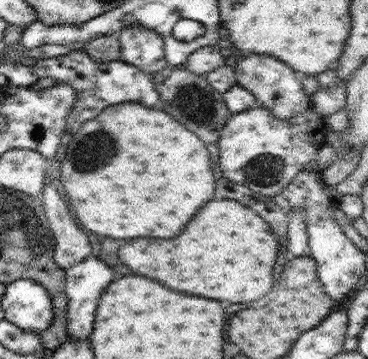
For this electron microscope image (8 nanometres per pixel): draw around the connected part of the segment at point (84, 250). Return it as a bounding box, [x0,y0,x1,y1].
[41,176,91,270]

